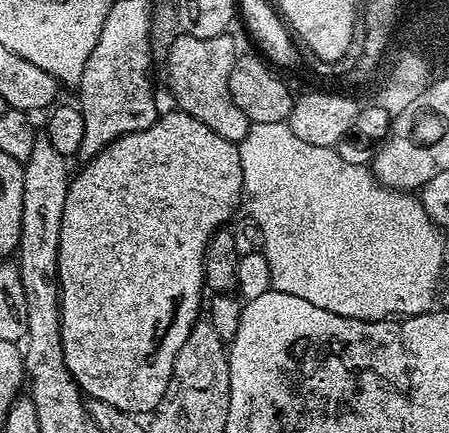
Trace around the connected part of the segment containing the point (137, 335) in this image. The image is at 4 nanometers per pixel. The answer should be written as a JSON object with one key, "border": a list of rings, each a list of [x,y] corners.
{"border":[[[172,109],[166,113],[158,114],[157,120],[150,127],[142,131],[128,131],[126,135],[119,136],[113,143],[108,143],[98,155],[92,156],[88,160],[89,163],[81,172],[74,174],[69,180],[69,188],[67,189],[67,205],[63,205],[63,225],[59,233],[59,269],[57,270],[57,282],[61,285],[61,344],[63,345],[63,361],[67,365],[67,369],[71,373],[71,377],[76,381],[78,387],[90,400],[98,399],[113,405],[117,409],[126,411],[129,415],[136,417],[148,416],[153,413],[163,398],[163,393],[167,390],[168,382],[171,381],[172,367],[175,365],[176,354],[183,346],[183,341],[187,340],[188,334],[192,327],[196,325],[199,316],[203,311],[203,299],[201,303],[201,291],[206,290],[205,285],[205,250],[211,241],[211,237],[217,231],[222,230],[226,226],[225,223],[237,211],[237,206],[242,206],[243,192],[243,165],[241,164],[241,152],[238,144],[227,141],[227,137],[219,137],[219,133],[214,133],[213,130],[207,129],[207,125],[203,125],[203,121],[199,121],[195,117],[191,117],[185,111],[180,109]]]}

